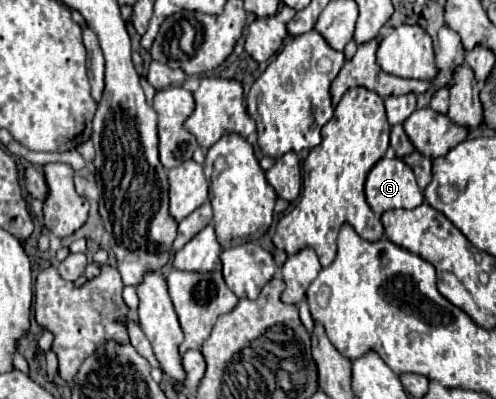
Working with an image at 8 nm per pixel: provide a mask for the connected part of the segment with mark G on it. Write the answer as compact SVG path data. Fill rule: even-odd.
M395 155L375 163L365 181L365 195L375 215L389 209L413 209L425 201L411 167Z

